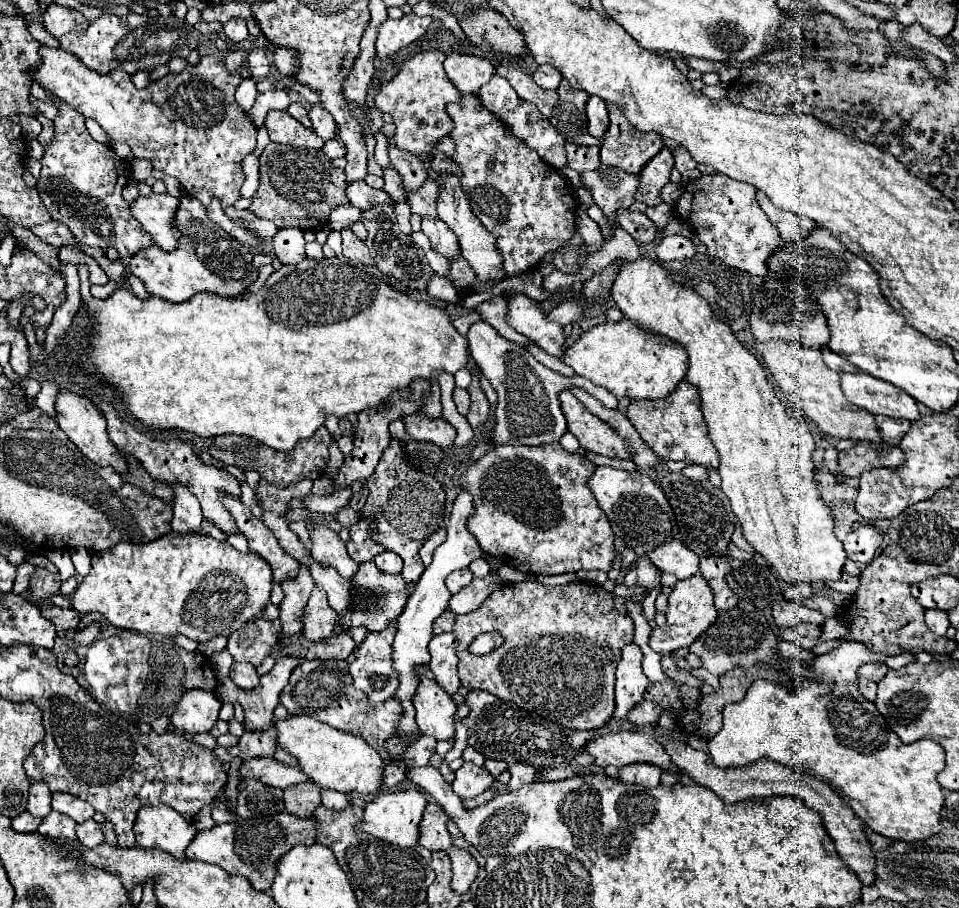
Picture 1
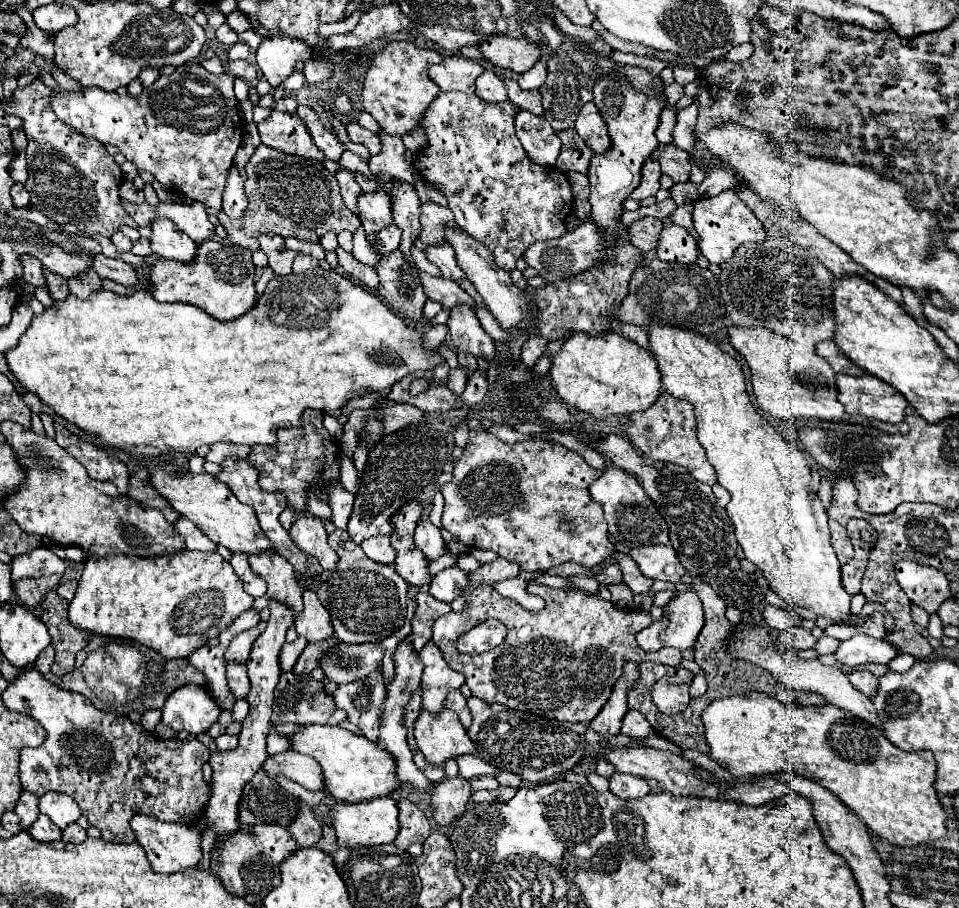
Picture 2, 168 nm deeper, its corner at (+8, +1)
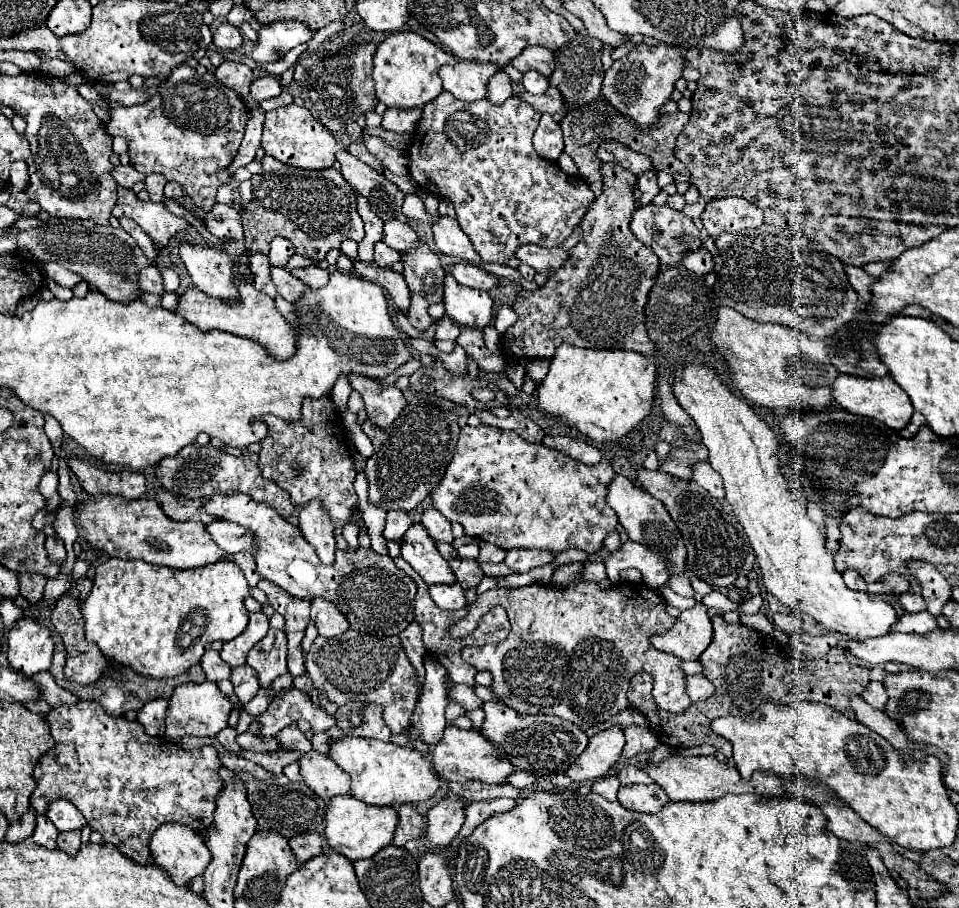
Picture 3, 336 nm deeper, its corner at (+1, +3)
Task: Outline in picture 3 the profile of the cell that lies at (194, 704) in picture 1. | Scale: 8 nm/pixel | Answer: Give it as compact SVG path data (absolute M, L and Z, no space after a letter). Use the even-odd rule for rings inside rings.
M203 682L203 684L183 684L179 686L173 696L169 698L167 706L167 736L177 742L183 736L215 736L223 728L227 728L229 722L229 712L233 704L229 698L217 688L213 682Z

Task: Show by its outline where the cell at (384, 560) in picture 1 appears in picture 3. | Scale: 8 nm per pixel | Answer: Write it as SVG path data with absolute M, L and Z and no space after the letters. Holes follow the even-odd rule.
M389 510L387 512L387 522L385 522L385 530L383 536L387 540L399 542L399 538L403 538L403 534L407 532L407 528L413 524L409 514L401 514L399 510Z

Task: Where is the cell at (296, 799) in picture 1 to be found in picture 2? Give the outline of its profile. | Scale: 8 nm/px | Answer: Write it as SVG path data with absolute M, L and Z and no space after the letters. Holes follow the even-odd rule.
M300 804L298 816L292 820L288 830L296 838L298 848L310 848L310 846L314 846L322 838L320 822L316 820L314 812L306 804Z

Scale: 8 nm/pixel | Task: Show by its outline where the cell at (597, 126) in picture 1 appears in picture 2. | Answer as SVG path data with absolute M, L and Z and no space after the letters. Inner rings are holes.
M588 102L582 106L576 118L576 132L594 152L606 152L610 148L610 136L608 136L606 124L598 114L598 108L594 106L594 102Z

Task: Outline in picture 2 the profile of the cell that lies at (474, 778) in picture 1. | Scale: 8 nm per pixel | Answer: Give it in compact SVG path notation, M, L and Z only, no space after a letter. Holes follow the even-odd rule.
M454 776L454 778L444 778L434 786L430 804L434 808L434 820L440 826L450 826L454 818L462 816L466 810L466 802L472 796L472 786L470 780L464 776Z

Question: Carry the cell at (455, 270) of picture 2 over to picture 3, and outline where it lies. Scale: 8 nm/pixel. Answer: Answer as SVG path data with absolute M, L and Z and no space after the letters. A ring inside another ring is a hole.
M455 264L451 268L451 274L455 276L455 280L461 284L461 286L467 286L467 288L479 288L479 290L491 290L491 288L497 288L499 286L499 280L497 276L477 268L477 266L471 266L471 264Z

